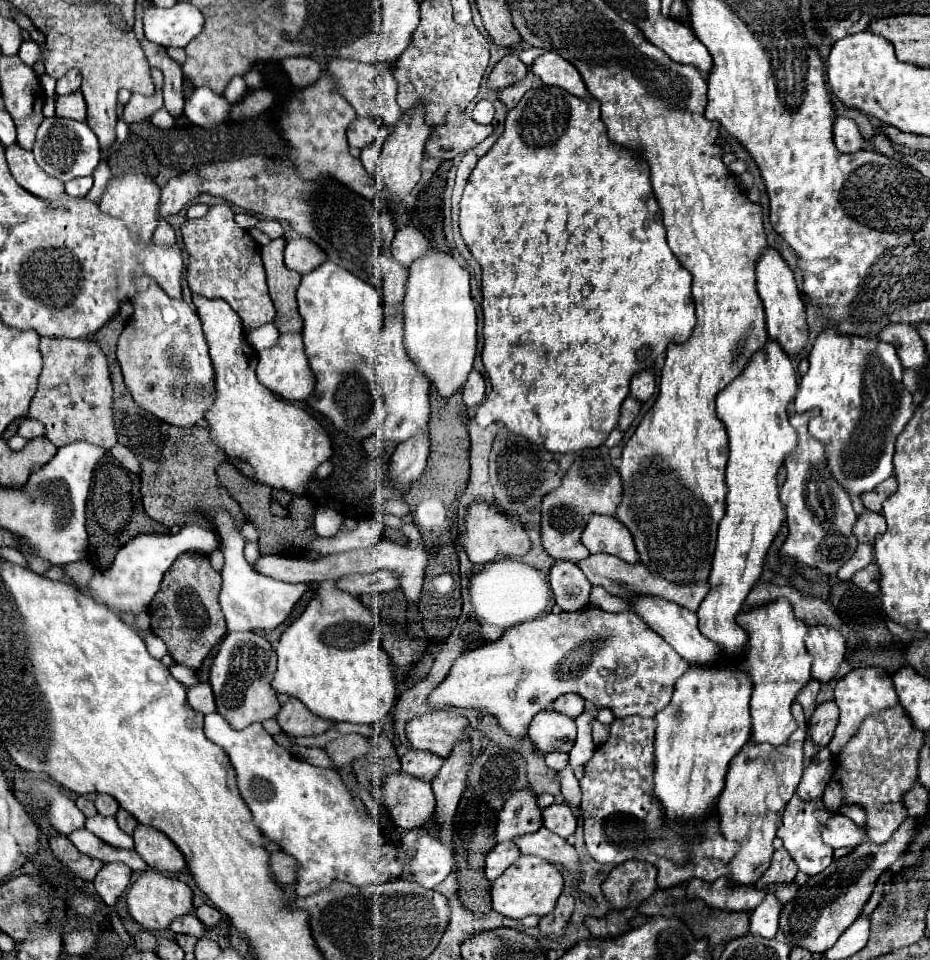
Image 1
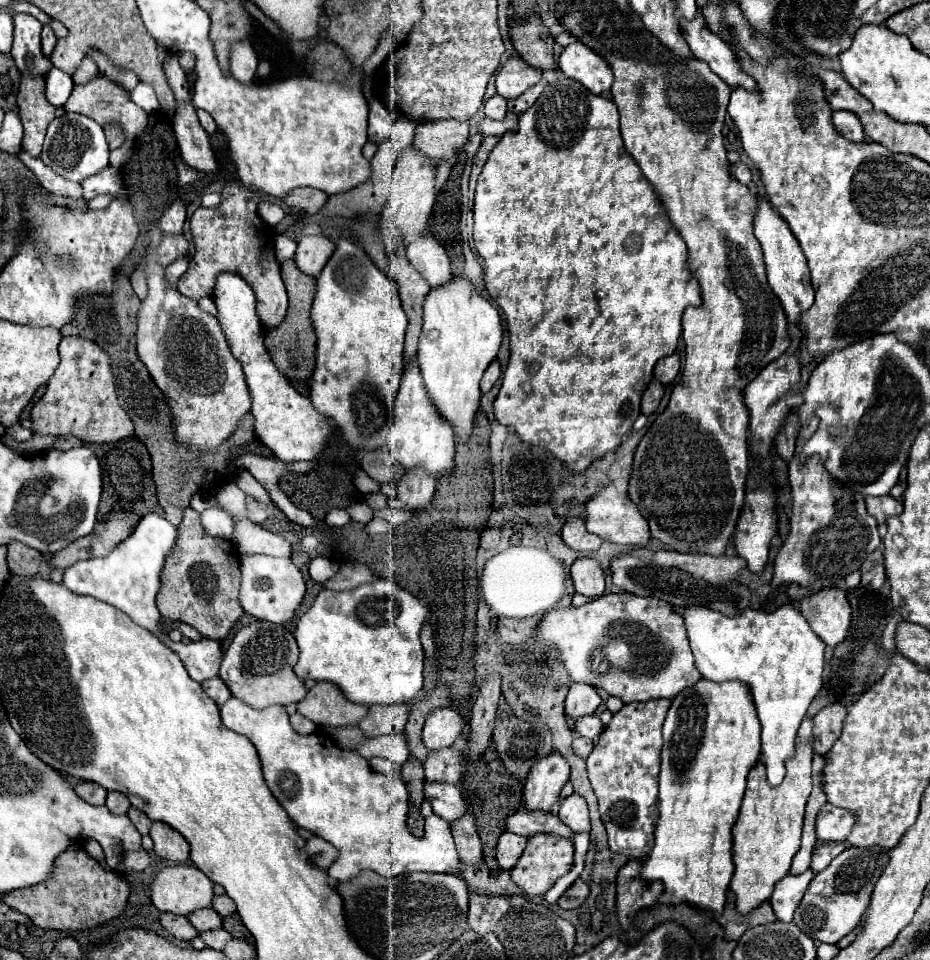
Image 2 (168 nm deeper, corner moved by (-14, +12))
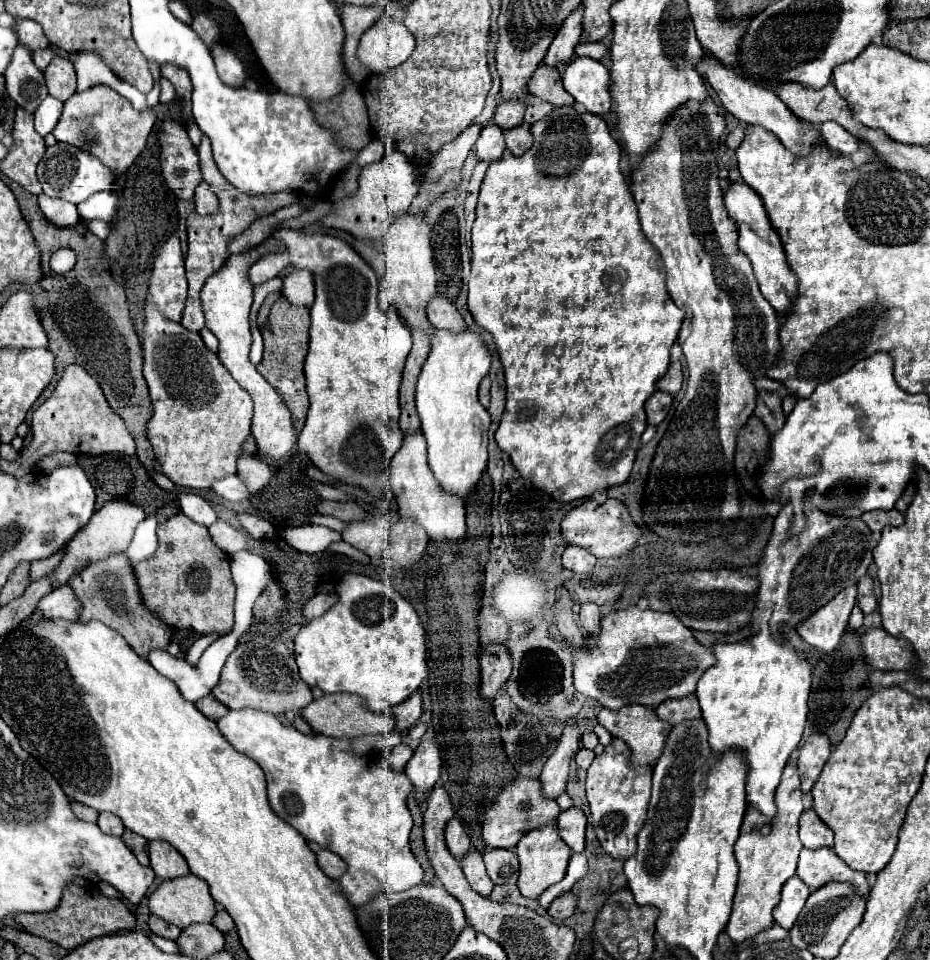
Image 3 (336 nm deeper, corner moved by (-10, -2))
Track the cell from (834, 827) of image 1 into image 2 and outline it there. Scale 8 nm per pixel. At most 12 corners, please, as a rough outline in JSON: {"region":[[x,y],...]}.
{"region":[[824,804],[816,816],[822,840],[844,842],[856,816]]}

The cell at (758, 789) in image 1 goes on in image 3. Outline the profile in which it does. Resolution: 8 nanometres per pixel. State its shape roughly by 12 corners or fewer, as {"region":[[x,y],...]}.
{"region":[[796,760],[776,790],[772,830],[748,808],[726,934],[734,944],[774,924],[796,874],[804,812]]}

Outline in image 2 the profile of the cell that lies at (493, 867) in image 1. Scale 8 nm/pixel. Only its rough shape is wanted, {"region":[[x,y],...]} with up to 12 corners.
{"region":[[504,832],[496,846],[502,868],[516,866],[528,838]]}

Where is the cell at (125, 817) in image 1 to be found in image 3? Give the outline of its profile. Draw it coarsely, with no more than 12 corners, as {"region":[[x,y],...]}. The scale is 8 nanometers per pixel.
{"region":[[124,830],[122,840],[136,854],[140,864],[150,864],[146,840],[130,830]]}

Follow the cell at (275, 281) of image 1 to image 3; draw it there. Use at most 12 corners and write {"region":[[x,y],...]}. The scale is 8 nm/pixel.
{"region":[[274,302],[256,368],[300,434],[308,410],[302,372],[310,310]]}

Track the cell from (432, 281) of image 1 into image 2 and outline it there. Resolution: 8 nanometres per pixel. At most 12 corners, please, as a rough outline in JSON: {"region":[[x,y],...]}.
{"region":[[464,276],[424,300],[418,364],[438,414],[470,436],[498,310]]}

